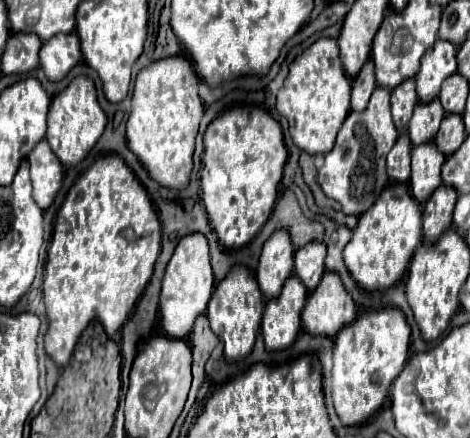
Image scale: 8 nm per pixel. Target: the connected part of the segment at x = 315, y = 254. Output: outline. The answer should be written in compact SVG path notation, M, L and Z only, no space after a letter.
M310 242L302 246L294 254L294 274L302 280L308 290L314 290L324 274L324 258L326 258L326 244Z

